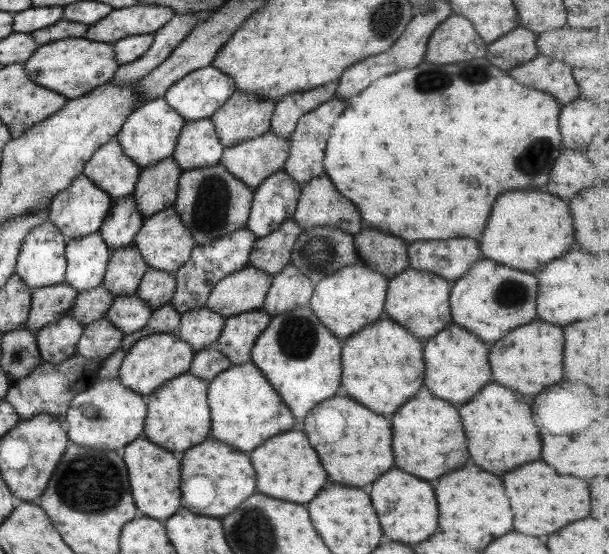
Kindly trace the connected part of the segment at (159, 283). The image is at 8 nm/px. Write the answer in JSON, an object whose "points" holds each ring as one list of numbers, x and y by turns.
{"points":[[147,267,135,294,143,300,143,303,147,303,149,309,153,310,169,302,173,297,174,289,174,273]]}

